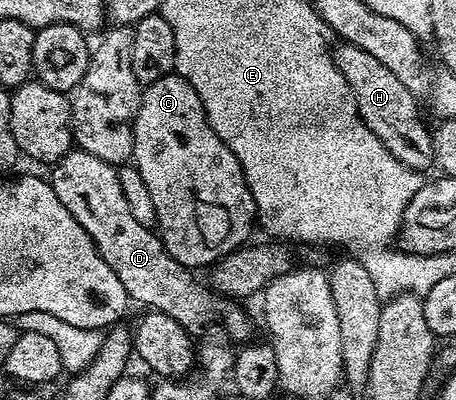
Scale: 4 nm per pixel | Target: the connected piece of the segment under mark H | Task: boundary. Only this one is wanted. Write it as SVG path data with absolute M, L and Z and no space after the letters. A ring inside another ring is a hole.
M339 41L334 44L333 54L337 69L341 69L341 77L345 77L351 96L355 98L361 121L373 129L377 141L381 141L381 145L401 161L401 165L420 173L426 172L426 167L430 168L435 162L435 140L432 128L427 128L419 116L420 100L409 93L403 82L386 65L381 65L377 57L365 53L365 49Z

